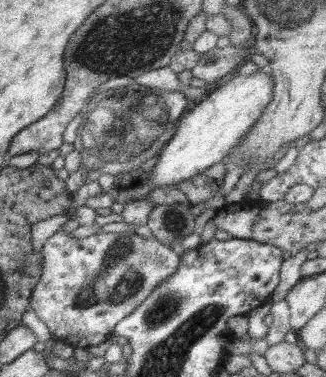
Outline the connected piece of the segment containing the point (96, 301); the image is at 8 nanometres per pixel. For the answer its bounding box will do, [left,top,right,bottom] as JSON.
[30,230,180,348]

